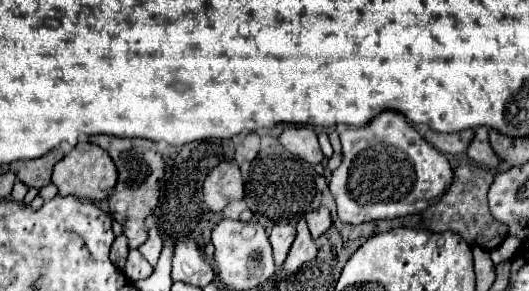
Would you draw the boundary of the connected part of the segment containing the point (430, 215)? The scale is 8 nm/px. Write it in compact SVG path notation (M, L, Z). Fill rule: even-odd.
M473 163L461 165L455 169L455 177L453 183L449 187L449 191L433 205L429 205L425 211L415 213L415 215L407 215L407 217L399 217L393 221L393 227L419 227L419 229L427 229L427 231L455 231L459 233L469 245L481 245L483 249L491 251L497 245L503 243L503 239L507 237L507 225L499 223L499 233L497 233L497 221L495 217L491 217L489 205L487 205L487 191L493 183L493 173L477 167Z

